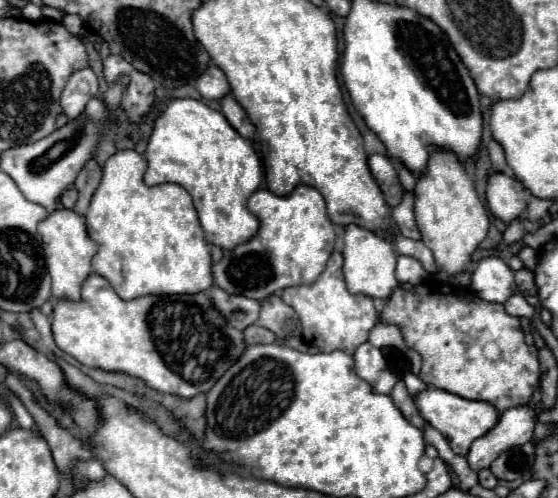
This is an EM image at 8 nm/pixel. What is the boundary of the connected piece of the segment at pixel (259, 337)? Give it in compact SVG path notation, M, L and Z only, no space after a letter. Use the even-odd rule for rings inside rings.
M252 324L250 328L244 330L244 340L246 344L270 344L270 342L276 342L276 336L270 330L258 324Z

